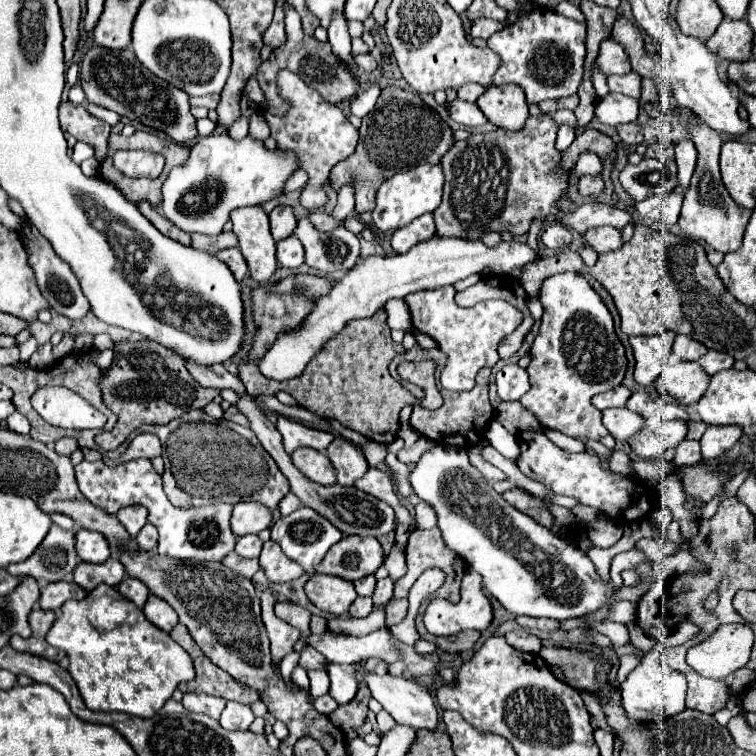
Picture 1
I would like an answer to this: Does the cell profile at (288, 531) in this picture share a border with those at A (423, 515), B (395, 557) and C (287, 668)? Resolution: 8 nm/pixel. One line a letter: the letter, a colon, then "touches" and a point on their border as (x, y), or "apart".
A: apart
B: apart
C: apart

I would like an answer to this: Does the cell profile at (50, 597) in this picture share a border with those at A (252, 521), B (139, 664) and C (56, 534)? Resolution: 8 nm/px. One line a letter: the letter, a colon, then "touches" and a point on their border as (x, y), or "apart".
A: apart
B: touches (72, 599)
C: touches (55, 581)

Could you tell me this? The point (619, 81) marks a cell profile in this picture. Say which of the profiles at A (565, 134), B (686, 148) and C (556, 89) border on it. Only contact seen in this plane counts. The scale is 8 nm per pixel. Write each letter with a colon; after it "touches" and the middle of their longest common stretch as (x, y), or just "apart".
A: apart
B: apart
C: apart

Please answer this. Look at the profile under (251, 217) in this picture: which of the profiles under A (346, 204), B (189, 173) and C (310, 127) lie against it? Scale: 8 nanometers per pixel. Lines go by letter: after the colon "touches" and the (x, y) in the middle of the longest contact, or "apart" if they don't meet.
A: apart
B: touches (243, 207)
C: apart

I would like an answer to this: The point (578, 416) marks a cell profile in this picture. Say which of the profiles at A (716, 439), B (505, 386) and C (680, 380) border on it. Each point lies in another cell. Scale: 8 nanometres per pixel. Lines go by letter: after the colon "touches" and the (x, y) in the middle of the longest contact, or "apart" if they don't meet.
A: apart
B: touches (529, 383)
C: apart

